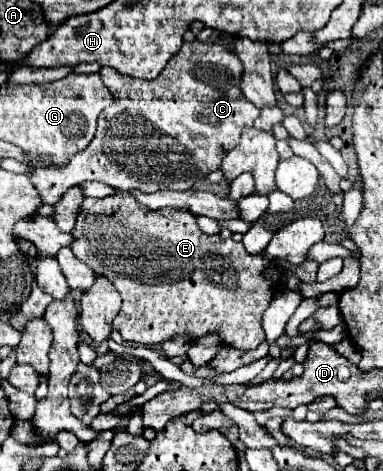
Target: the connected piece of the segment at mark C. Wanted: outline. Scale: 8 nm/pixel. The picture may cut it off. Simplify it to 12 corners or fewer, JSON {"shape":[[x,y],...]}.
{"shape":[[184,42],[148,82],[102,68],[116,102],[64,170],[82,182],[188,190],[260,110],[224,44]]}

